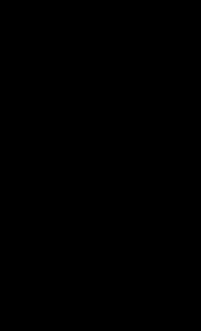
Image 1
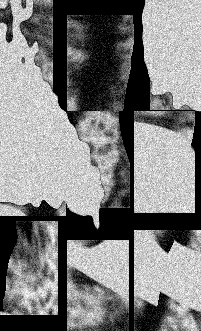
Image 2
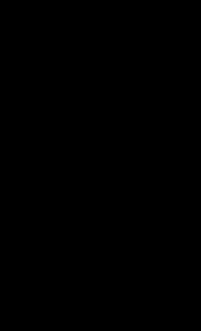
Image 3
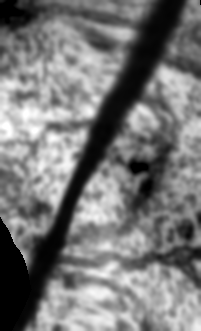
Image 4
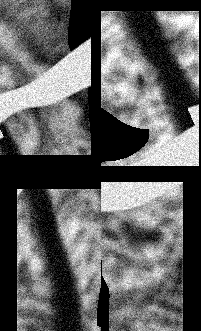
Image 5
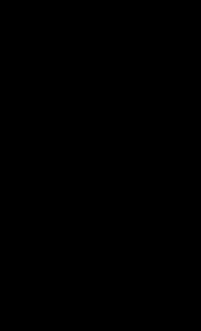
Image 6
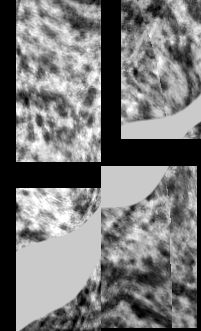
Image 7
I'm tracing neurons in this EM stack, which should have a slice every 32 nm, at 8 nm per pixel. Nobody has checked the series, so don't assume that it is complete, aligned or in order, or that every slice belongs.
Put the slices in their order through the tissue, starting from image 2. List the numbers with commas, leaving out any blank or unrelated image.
2, 5, 7, 4

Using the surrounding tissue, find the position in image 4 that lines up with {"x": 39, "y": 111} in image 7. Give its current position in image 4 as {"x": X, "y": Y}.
{"x": 70, "y": 136}

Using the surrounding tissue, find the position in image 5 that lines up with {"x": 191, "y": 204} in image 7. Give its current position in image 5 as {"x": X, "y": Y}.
{"x": 66, "y": 231}

